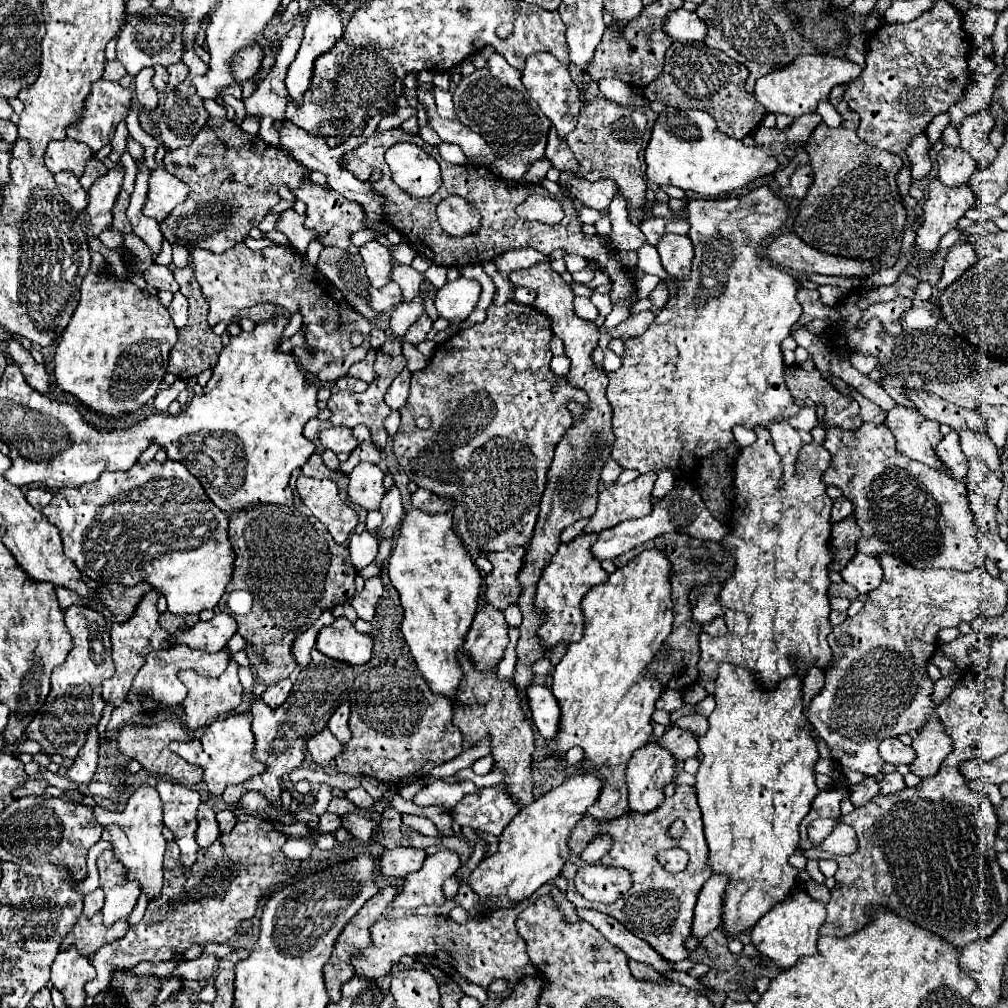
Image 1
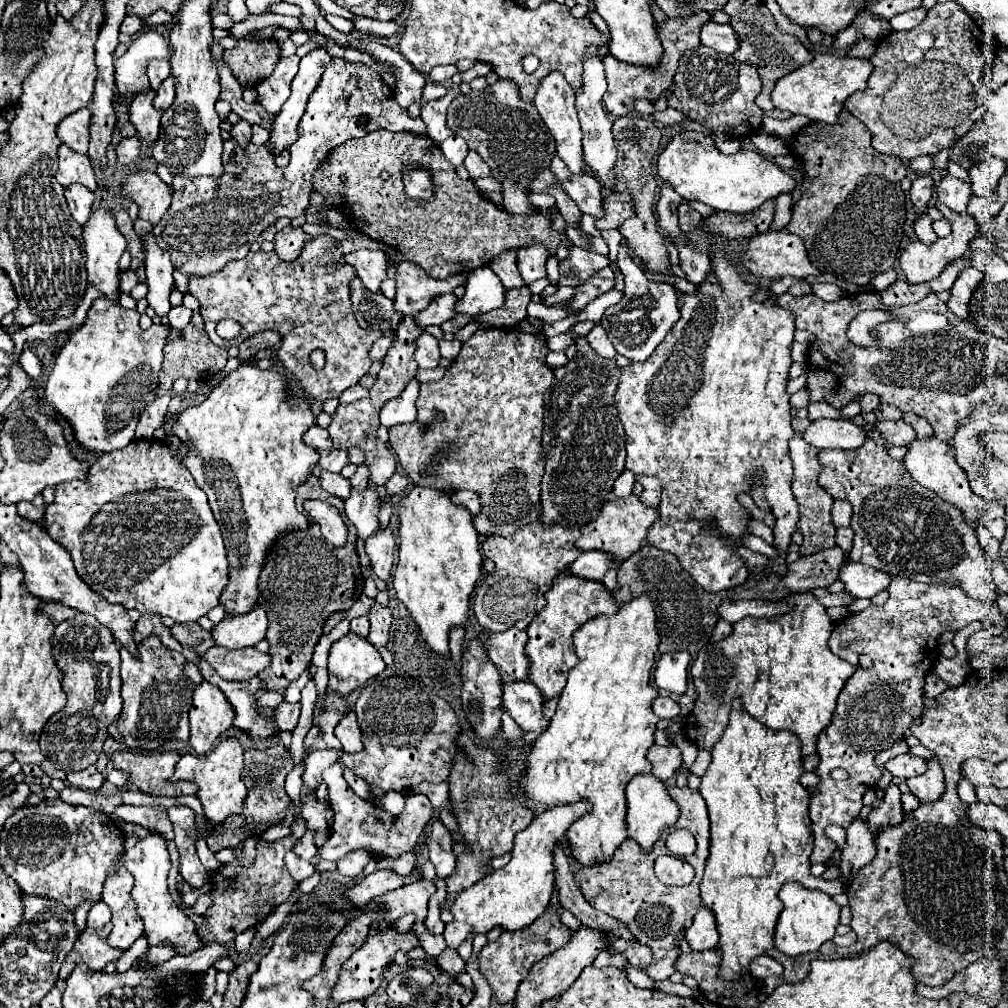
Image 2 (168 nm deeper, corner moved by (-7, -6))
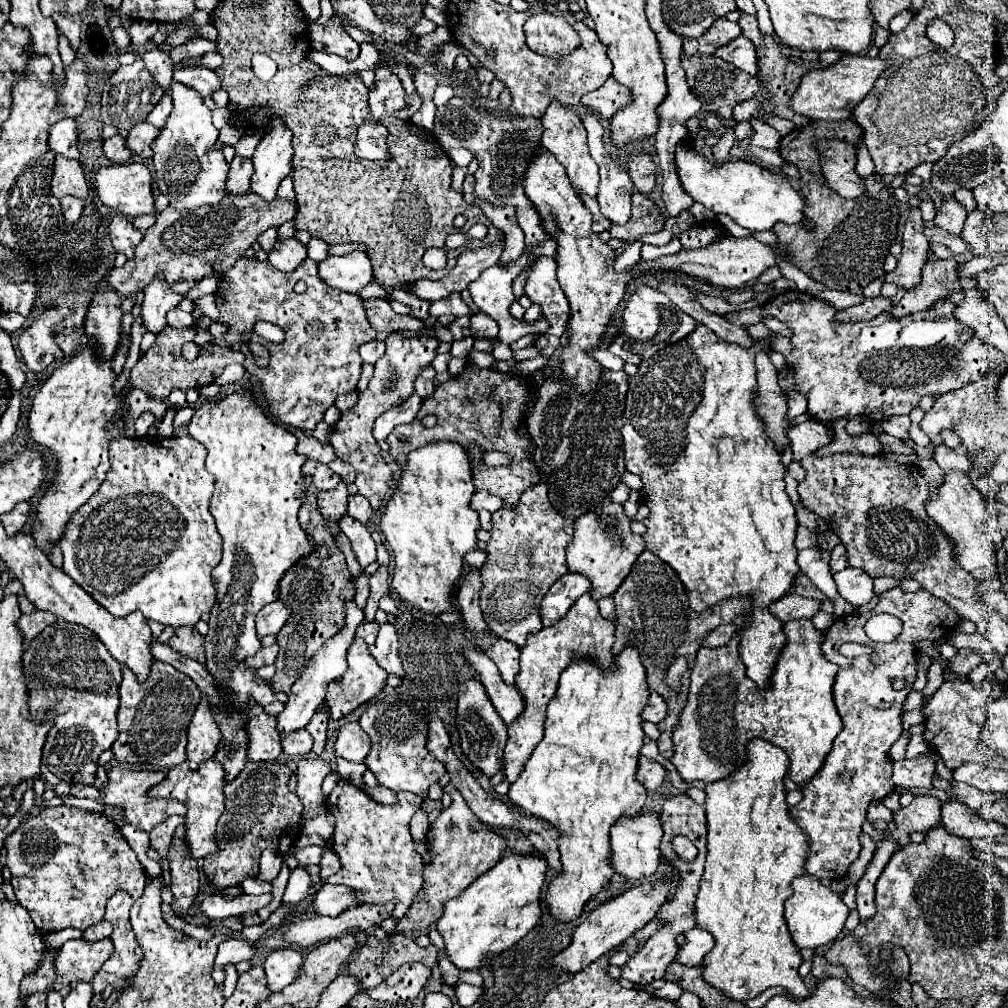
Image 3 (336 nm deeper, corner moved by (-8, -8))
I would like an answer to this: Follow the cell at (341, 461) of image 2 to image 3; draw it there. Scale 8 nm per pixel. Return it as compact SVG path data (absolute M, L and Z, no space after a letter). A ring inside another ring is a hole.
M307 460L307 464L303 466L303 474L309 474L319 490L333 490L341 482L341 478L329 468L329 464L323 462Z

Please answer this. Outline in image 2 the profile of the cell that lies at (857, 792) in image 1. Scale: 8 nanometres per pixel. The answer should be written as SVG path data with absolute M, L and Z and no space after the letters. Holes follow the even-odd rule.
M856 818L850 828L846 830L846 846L842 848L842 858L840 858L840 870L846 880L854 878L854 874L864 868L864 864L872 862L876 848L872 834L868 830L868 824L860 818Z

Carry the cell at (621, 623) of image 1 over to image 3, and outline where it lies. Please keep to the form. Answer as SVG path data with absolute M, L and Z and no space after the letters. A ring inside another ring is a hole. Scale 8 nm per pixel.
M627 644L609 668L601 668L591 656L577 656L563 670L559 678L559 688L555 698L547 708L545 720L545 736L531 752L525 762L523 772L509 788L509 800L513 806L521 808L527 814L547 820L559 830L559 852L563 862L563 872L557 876L547 890L547 906L551 914L563 922L575 920L585 902L601 892L609 876L613 876L611 864L611 848L609 848L609 828L623 814L635 814L647 800L647 790L641 780L637 780L639 752L643 746L643 708L649 700L649 686L645 680L645 666L641 664L641 656L637 644Z

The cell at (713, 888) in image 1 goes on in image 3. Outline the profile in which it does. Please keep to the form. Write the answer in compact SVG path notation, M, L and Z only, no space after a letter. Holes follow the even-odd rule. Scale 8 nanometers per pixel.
M693 928L689 932L685 932L685 944L683 948L679 950L677 954L677 962L681 964L687 964L687 966L697 966L697 964L703 964L703 958L707 956L709 948L715 946L715 940L713 940L713 934L703 930L703 928Z

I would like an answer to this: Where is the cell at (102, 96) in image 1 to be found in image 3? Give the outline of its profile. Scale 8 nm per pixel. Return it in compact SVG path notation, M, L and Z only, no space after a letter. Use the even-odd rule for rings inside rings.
M75 118L69 120L61 120L57 124L53 124L53 128L49 130L49 148L53 148L55 154L63 154L67 158L79 158L79 146L77 146L77 122Z

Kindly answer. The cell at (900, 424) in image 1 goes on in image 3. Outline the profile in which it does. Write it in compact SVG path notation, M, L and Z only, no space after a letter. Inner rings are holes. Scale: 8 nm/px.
M963 470L945 472L943 482L937 486L937 496L929 498L925 502L925 508L927 508L929 516L955 542L955 556L957 556L957 562L961 564L961 568L965 568L979 580L985 580L985 578L997 574L997 566L993 562L995 548L989 542L989 538L985 536L985 532L989 532L989 528L997 526L997 516L991 512L991 508L987 508L985 496L975 490L967 472L963 472Z

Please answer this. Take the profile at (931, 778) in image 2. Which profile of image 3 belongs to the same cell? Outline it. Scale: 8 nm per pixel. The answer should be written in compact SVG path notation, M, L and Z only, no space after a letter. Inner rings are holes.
M919 794L913 798L913 802L905 808L901 808L895 814L895 824L897 828L891 832L891 838L899 844L905 846L909 844L909 834L919 830L927 832L929 828L937 826L941 820L941 802L939 798L931 794Z

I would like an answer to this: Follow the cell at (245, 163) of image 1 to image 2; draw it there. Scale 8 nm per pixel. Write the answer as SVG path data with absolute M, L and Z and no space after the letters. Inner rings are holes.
M332 58L328 68L324 70L316 90L312 92L306 112L298 124L298 140L290 146L290 164L286 168L278 168L272 154L266 150L266 146L248 144L244 150L236 144L236 140L224 142L224 176L222 178L210 178L210 176L198 176L198 178L186 178L178 176L172 182L172 204L168 208L168 214L154 226L154 236L158 246L170 254L172 264L178 272L184 276L210 276L218 270L222 270L228 262L240 260L250 252L252 242L278 218L296 218L300 216L306 206L310 204L312 194L312 174L316 166L326 158L326 154L336 148L338 144L346 142L348 138L362 138L368 132L374 132L378 128L392 130L392 132L414 132L414 134L426 134L426 126L422 118L410 118L406 108L400 108L400 104L394 100L394 90L380 78L380 74L366 66L366 64L352 64L344 58Z

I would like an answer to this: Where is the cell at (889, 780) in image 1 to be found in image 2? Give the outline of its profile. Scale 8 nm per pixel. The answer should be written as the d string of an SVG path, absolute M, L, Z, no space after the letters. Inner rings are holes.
M894 782L888 784L888 788L884 790L886 796L882 800L882 804L878 808L874 808L868 816L868 828L872 832L872 836L876 838L878 832L886 826L898 826L902 824L902 806L900 806L900 790Z

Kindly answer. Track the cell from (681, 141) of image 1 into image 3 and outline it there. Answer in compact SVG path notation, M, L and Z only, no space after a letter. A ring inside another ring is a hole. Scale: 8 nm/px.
M679 142L675 150L677 176L683 190L715 214L729 214L739 226L749 230L769 230L777 222L799 224L805 222L805 202L783 174L775 174L759 164L747 160L731 160L715 164L691 146Z

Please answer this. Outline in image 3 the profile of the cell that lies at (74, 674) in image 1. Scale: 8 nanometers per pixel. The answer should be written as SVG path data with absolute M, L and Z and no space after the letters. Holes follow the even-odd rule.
M57 620L37 634L23 656L25 676L29 680L29 710L35 720L35 710L45 710L47 716L55 718L53 728L47 734L43 746L43 764L57 778L69 784L93 784L97 772L99 754L117 740L117 710L119 710L119 684L121 684L121 664L109 656L105 644L89 628Z

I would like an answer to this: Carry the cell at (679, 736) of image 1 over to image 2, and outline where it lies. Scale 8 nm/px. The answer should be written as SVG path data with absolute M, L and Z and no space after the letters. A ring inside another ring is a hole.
M668 744L668 746L652 746L648 750L648 760L652 764L652 774L656 778L660 778L662 782L666 782L668 778L672 778L680 764L682 764L682 754L676 746Z

